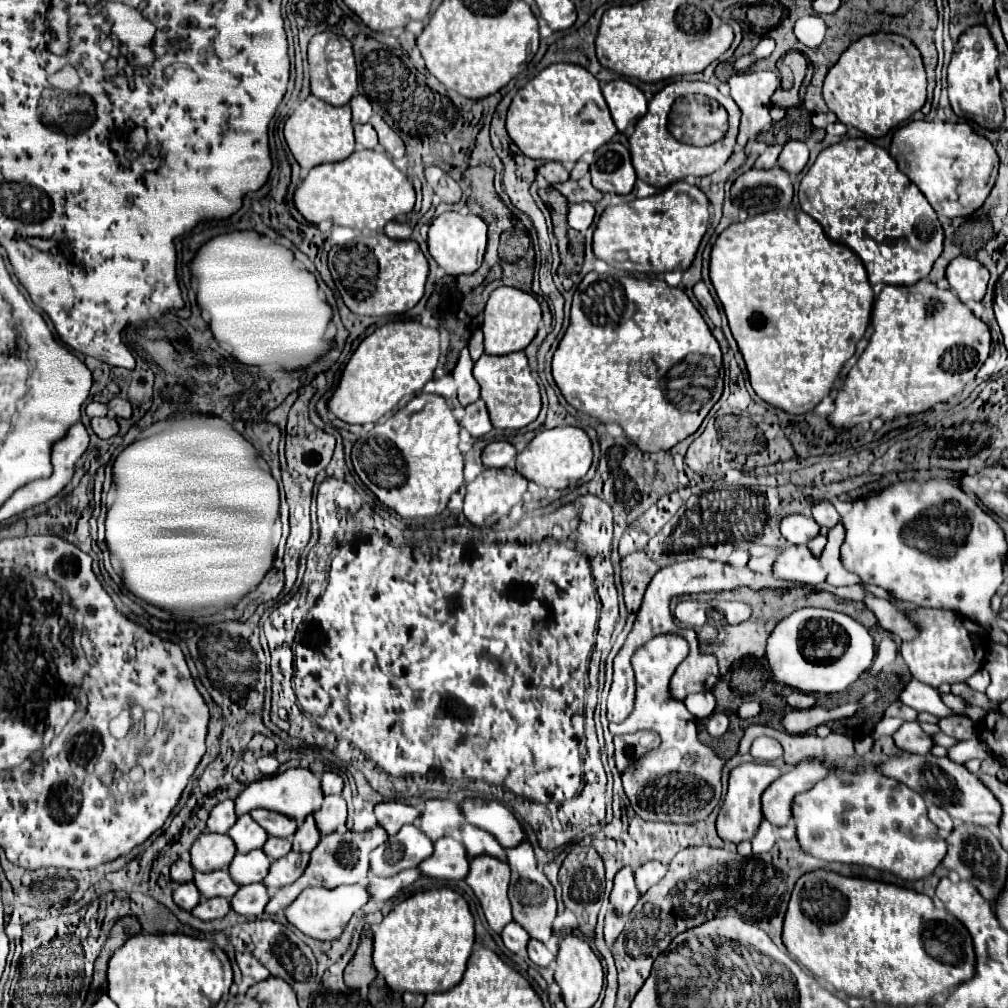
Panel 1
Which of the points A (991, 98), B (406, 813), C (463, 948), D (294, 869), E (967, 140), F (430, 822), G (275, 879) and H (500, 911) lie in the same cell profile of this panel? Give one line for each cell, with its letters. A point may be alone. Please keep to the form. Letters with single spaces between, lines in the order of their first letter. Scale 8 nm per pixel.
A
B
C
D G
E
F
H

